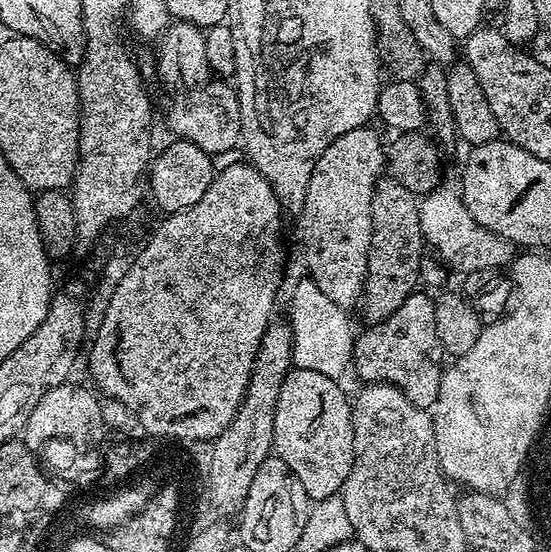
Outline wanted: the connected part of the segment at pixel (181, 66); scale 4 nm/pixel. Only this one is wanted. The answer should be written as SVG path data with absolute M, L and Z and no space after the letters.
M174 22L156 48L157 76L169 94L169 127L178 139L186 139L208 155L216 156L241 143L241 106L237 92L224 78L213 74L207 61L205 32L193 23Z

